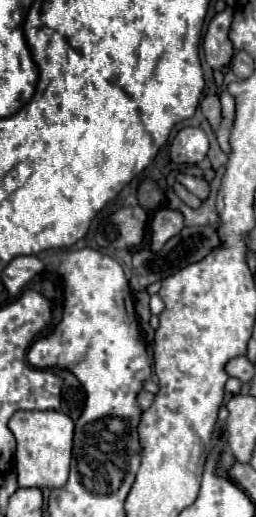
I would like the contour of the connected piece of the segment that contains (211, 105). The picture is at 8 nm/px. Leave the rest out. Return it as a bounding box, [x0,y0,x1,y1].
[201,96,221,128]

